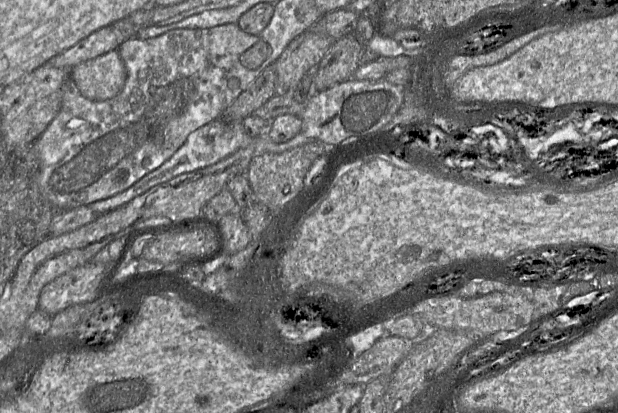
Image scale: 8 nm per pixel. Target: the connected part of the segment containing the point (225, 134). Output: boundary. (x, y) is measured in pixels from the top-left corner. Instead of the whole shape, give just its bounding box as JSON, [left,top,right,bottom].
[87,119,319,215]

